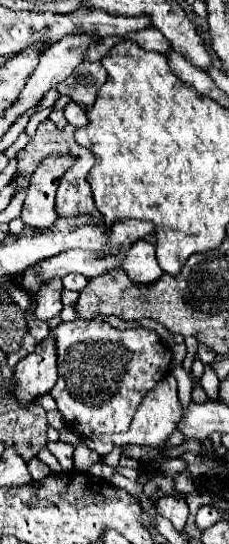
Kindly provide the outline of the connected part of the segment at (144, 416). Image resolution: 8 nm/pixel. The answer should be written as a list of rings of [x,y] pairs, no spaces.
[[[170,375],[170,377],[162,379],[152,391],[146,393],[146,397],[142,399],[142,403],[138,407],[138,411],[134,413],[132,425],[130,425],[130,429],[126,433],[122,433],[122,435],[106,435],[106,437],[84,437],[82,443],[88,449],[96,451],[98,455],[108,455],[114,447],[122,447],[126,443],[160,449],[160,447],[166,445],[166,441],[172,435],[172,431],[176,429],[180,417],[182,417],[182,407],[180,407],[178,395],[176,395],[176,379],[174,379],[174,375]]]

